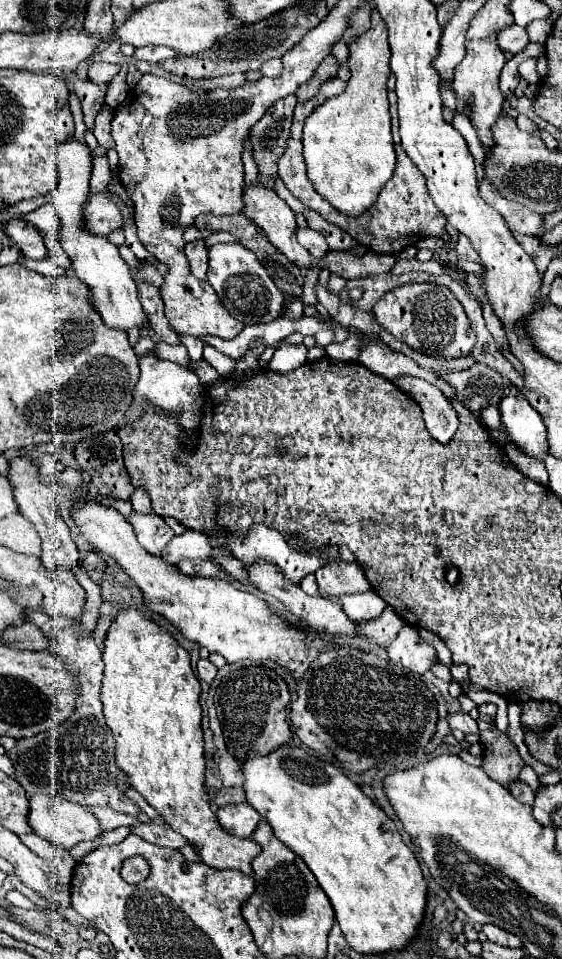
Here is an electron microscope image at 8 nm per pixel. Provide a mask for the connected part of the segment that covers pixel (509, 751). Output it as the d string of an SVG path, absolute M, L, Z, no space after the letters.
M498 729L482 733L480 743L484 747L484 765L482 769L502 783L504 787L510 785L524 767L524 759L518 753L518 747L512 743L508 733L502 733Z

